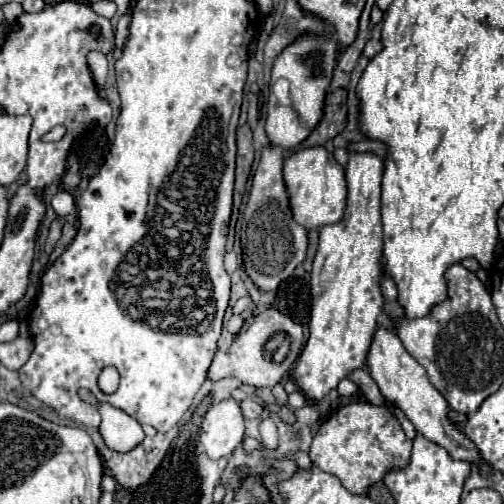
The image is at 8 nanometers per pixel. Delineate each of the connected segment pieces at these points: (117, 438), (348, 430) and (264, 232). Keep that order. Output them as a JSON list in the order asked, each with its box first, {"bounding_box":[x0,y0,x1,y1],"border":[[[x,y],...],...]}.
[{"bounding_box":[98,404,145,453],"border":[[[108,404],[99,405],[98,410],[101,413],[99,433],[111,451],[127,453],[145,439],[141,425],[125,411]]]},{"bounding_box":[311,401,413,495],"border":[[[367,401],[341,407],[331,419],[327,419],[311,443],[311,461],[339,477],[341,485],[357,495],[367,495],[369,487],[383,479],[383,473],[405,467],[411,457],[413,441],[405,437],[401,423],[385,407],[371,405]]]},{"bounding_box":[241,147,307,293],"border":[[[265,147],[261,153],[259,167],[253,175],[249,201],[245,207],[247,231],[241,239],[243,265],[249,279],[259,287],[261,293],[275,291],[279,283],[291,277],[295,267],[305,261],[307,253],[307,229],[293,221],[281,169],[283,169],[283,149]]]}]

